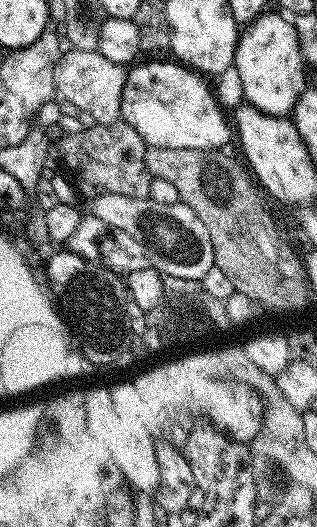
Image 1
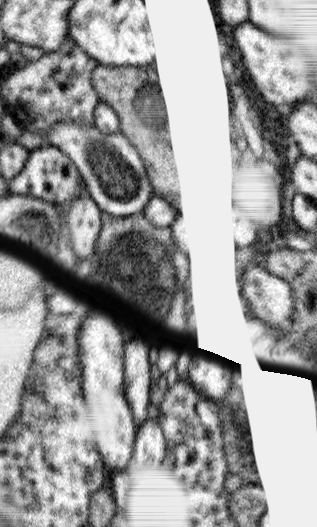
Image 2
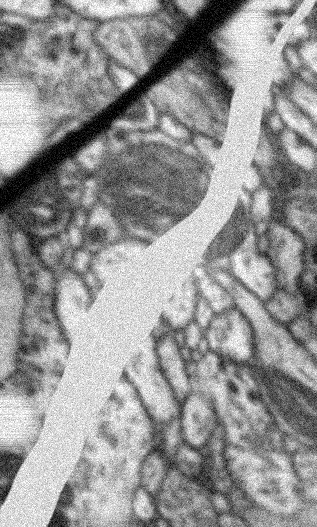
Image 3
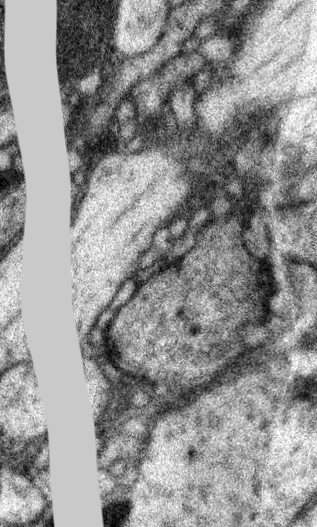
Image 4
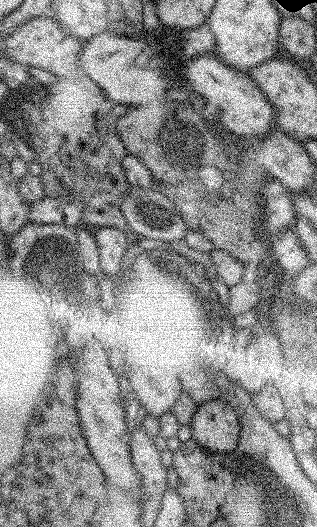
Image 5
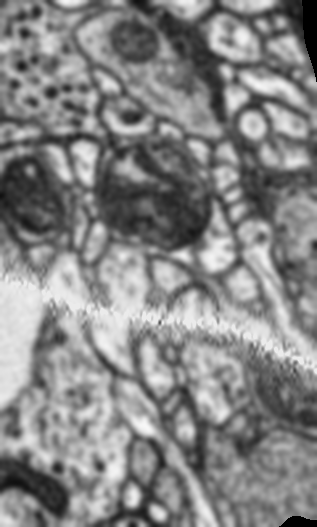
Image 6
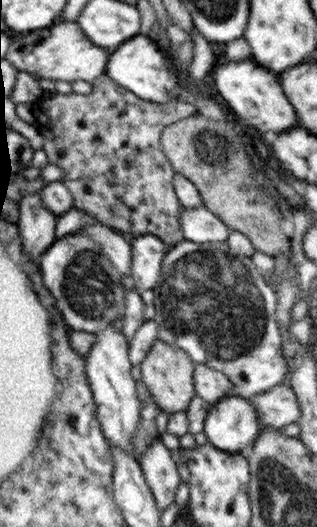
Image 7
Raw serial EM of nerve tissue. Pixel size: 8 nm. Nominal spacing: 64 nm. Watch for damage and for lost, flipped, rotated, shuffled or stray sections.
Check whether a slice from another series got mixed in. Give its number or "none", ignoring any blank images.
4

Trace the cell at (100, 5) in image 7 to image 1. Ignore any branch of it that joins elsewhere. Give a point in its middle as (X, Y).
(120, 39)

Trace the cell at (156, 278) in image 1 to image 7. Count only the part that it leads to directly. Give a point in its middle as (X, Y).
(149, 252)

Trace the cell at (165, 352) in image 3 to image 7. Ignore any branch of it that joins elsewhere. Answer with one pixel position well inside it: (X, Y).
(161, 473)

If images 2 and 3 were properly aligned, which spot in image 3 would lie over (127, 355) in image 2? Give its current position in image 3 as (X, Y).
(158, 344)

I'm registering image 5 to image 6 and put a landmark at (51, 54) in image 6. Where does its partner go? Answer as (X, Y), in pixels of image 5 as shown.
(91, 143)

